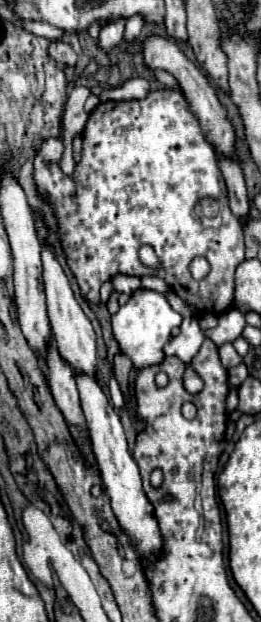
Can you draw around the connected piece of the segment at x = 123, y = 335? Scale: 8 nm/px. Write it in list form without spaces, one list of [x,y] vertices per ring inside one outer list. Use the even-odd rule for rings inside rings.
[[[137,288],[131,294],[129,302],[121,306],[117,314],[111,316],[115,340],[119,342],[119,348],[133,360],[135,370],[163,362],[163,346],[171,338],[171,328],[179,324],[181,324],[181,314],[177,314],[169,306],[167,298],[155,290],[145,290],[145,288]]]

